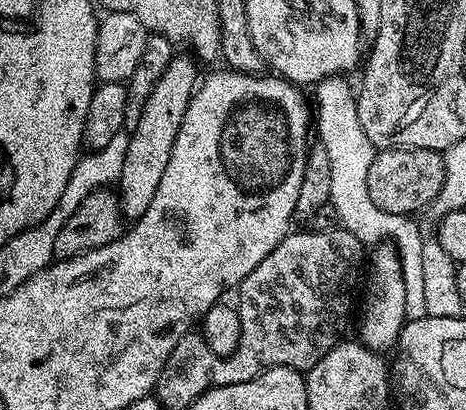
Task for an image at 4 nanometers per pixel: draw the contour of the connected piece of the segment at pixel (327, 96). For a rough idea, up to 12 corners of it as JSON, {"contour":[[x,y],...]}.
{"contour":[[348,77],[326,78],[313,126],[331,165],[330,206],[364,247],[394,246],[405,318],[428,317],[414,217],[369,197],[377,148]]}

